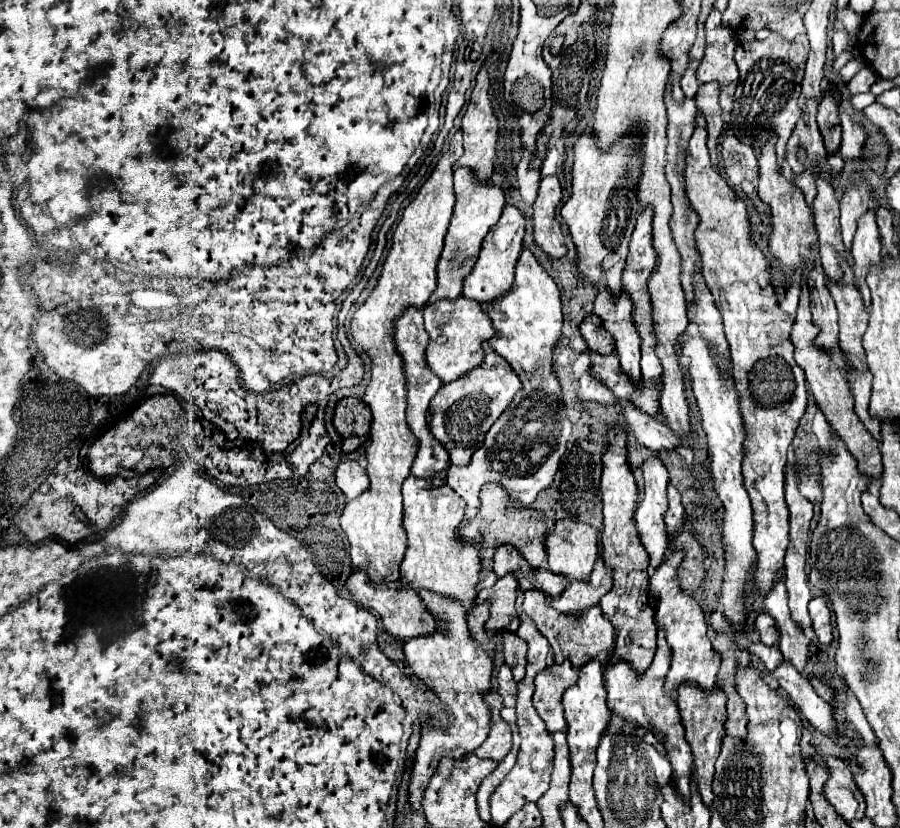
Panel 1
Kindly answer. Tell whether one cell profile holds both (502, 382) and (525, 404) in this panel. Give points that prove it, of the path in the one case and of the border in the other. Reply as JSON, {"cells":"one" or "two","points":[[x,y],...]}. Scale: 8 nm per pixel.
{"cells":"two","points":[[484,440],[485,434],[504,415],[505,410],[512,404],[513,398],[522,390],[520,378],[513,370],[513,367],[489,346],[488,341]]}

